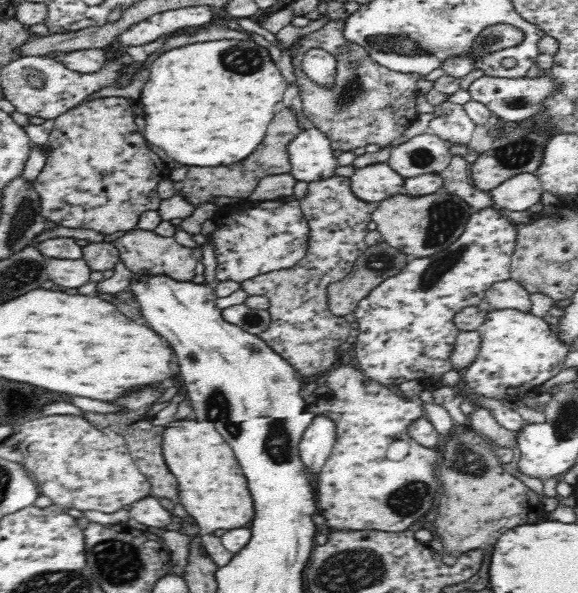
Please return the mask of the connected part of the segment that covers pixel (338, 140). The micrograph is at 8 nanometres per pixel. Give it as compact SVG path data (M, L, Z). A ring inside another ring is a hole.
M330 18L319 30L296 41L292 53L304 117L329 137L335 152L341 153L369 144L385 147L401 136L419 118L415 98L419 93L417 82L422 79L421 75L393 72L375 62L367 49L345 37L347 20ZM310 48L322 48L335 57L336 73L330 85L315 82L302 69L302 56Z

